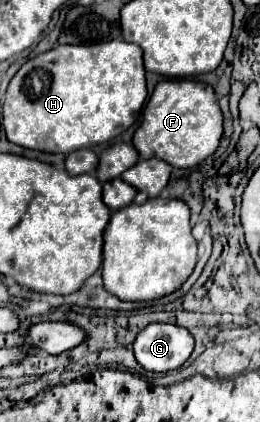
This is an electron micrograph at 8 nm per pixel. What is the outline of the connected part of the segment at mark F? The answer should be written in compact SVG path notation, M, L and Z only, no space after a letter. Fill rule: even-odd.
M165 79L155 85L143 121L133 135L133 147L141 157L163 159L171 167L189 169L215 153L223 135L223 115L211 85L191 79Z

